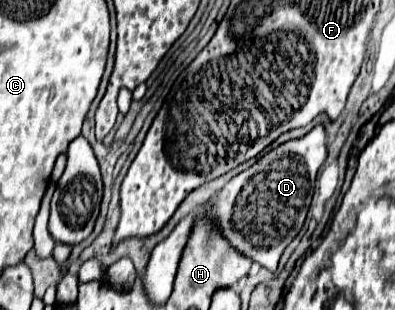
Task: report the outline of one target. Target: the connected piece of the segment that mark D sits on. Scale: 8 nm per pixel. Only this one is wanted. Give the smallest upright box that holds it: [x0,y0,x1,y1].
[211,124,327,272]

